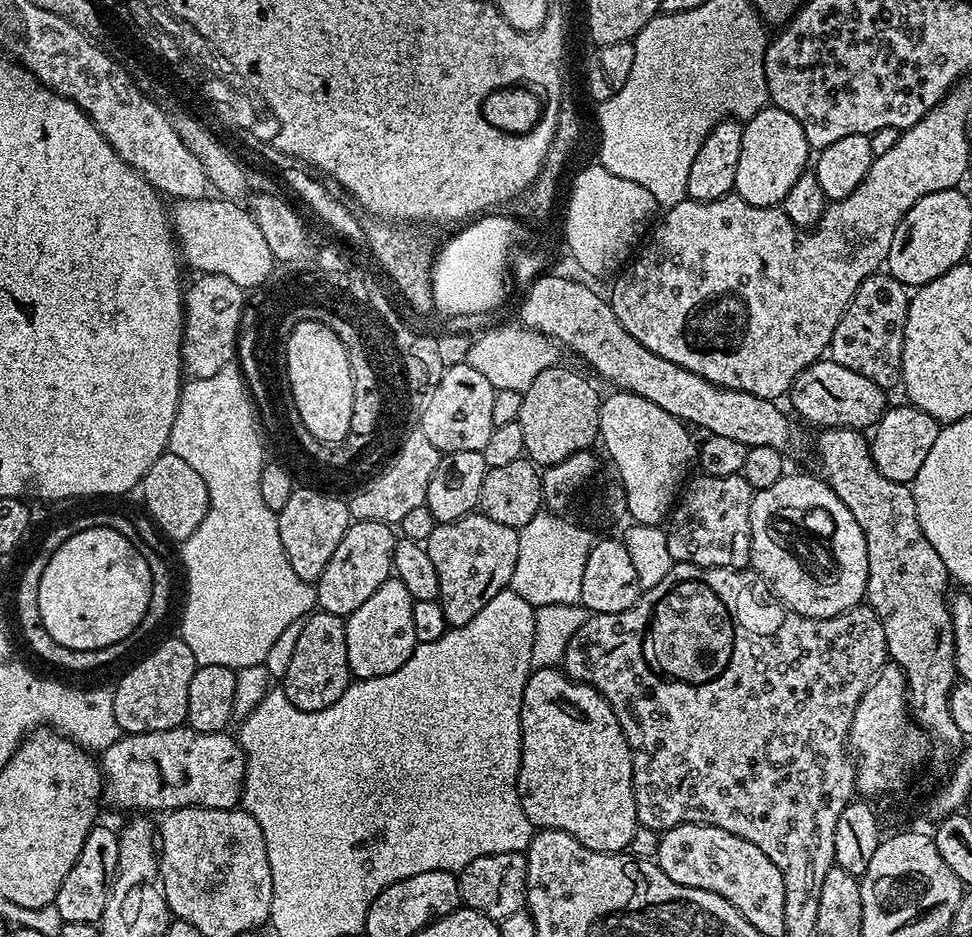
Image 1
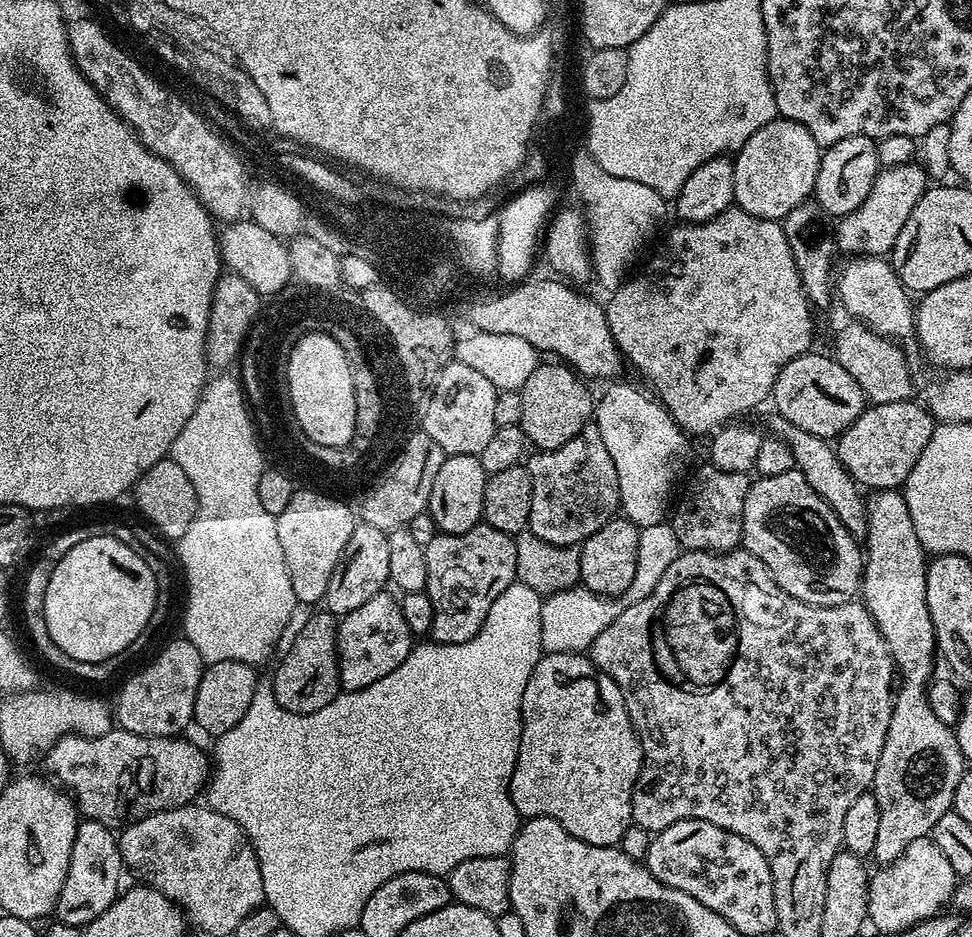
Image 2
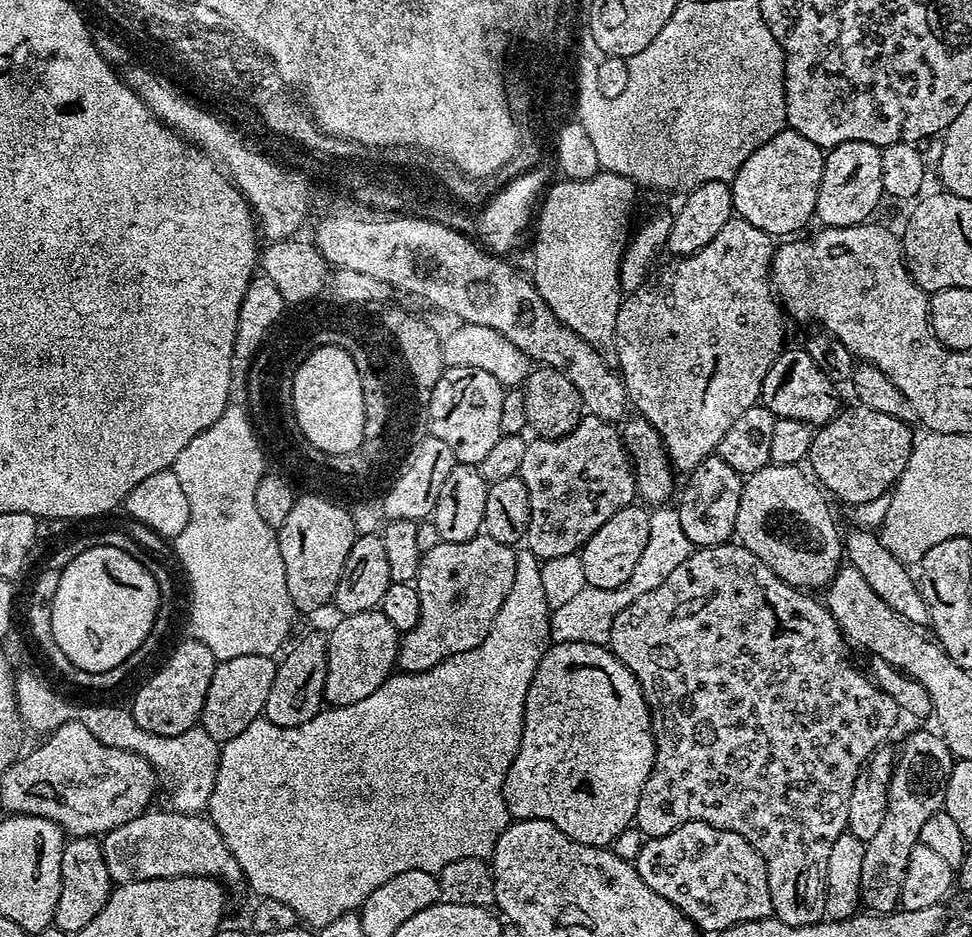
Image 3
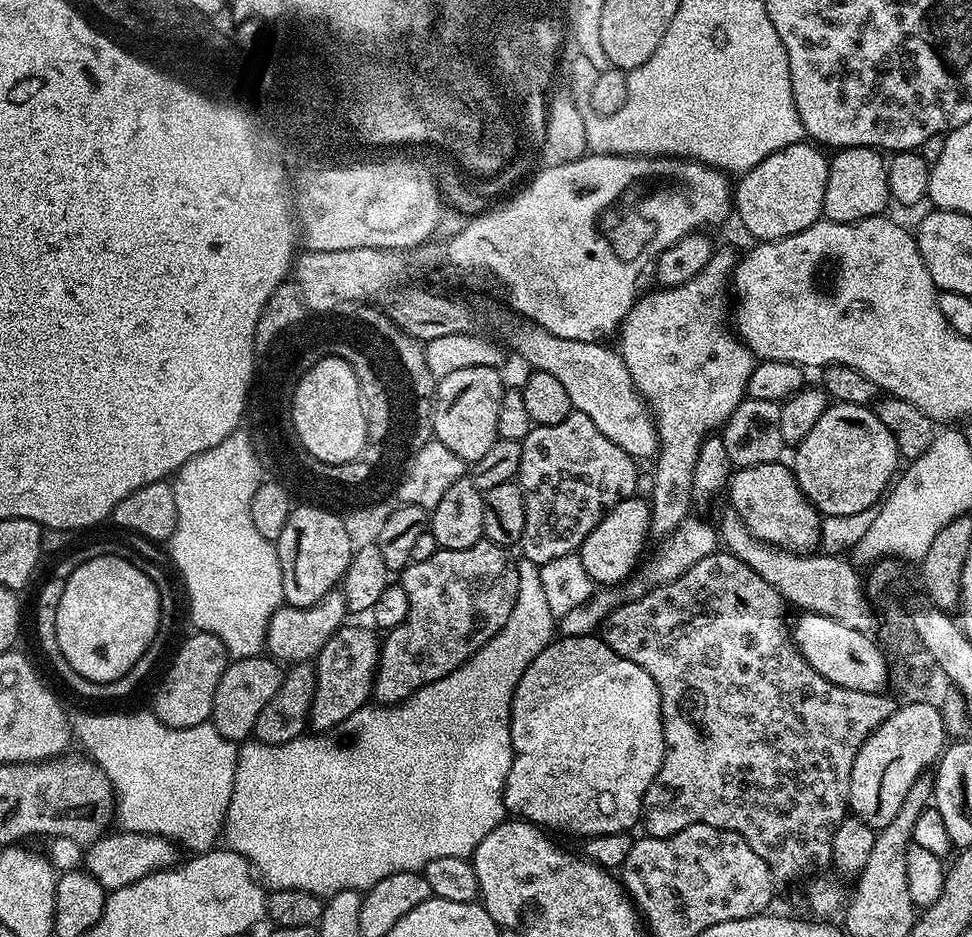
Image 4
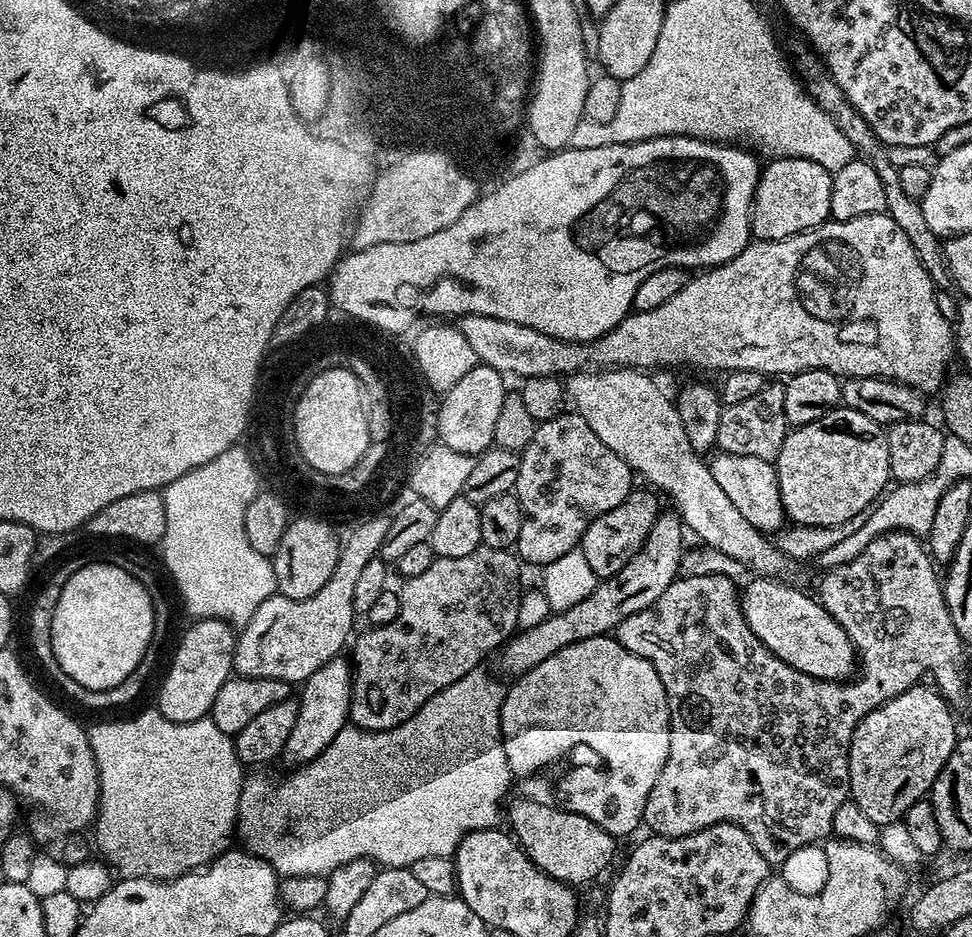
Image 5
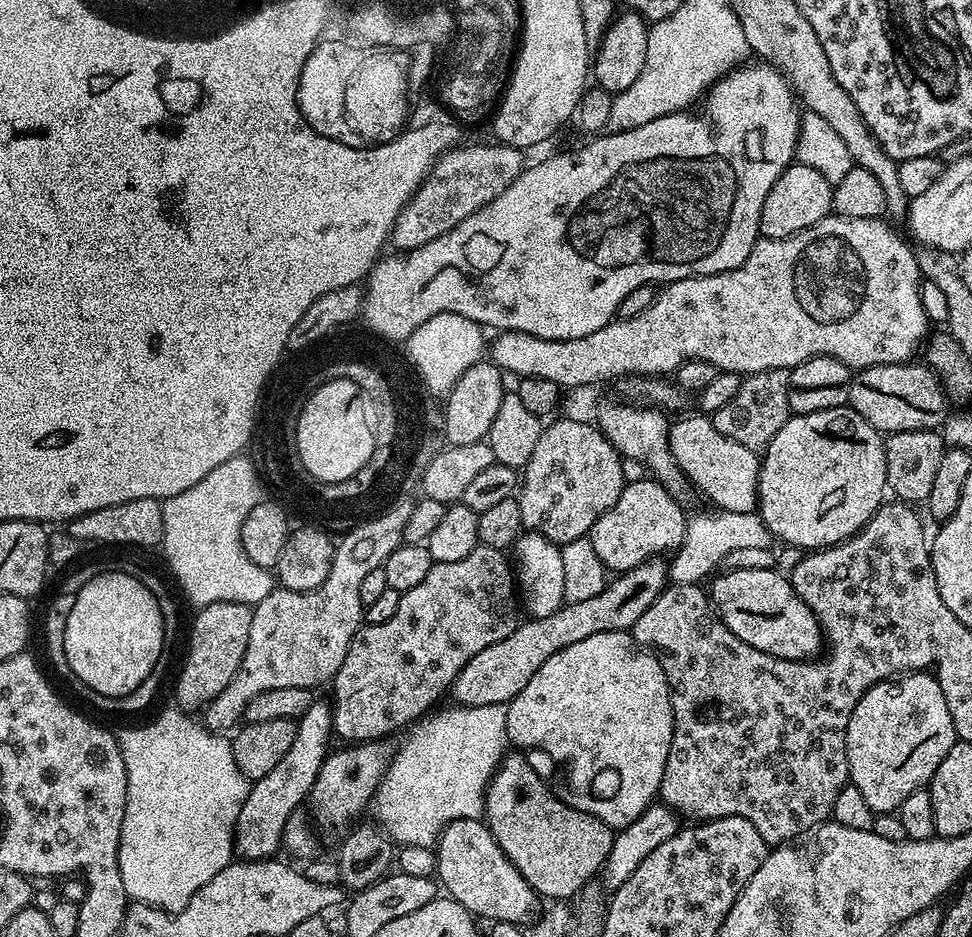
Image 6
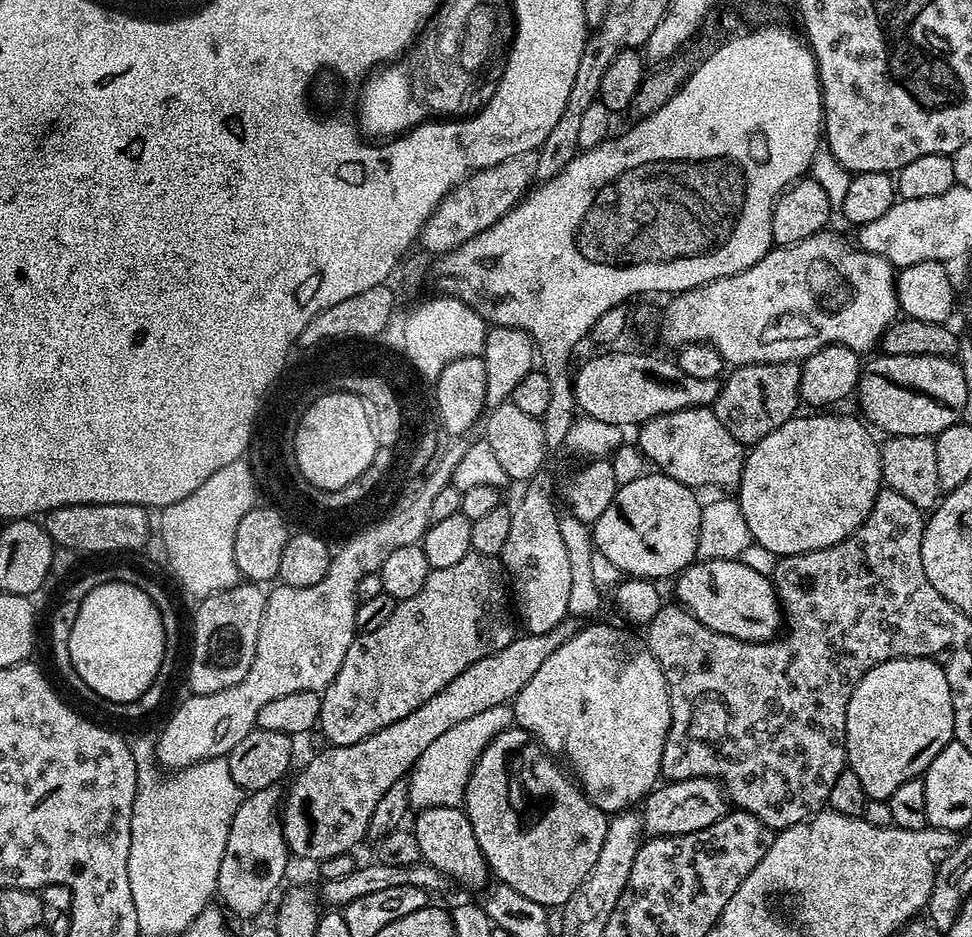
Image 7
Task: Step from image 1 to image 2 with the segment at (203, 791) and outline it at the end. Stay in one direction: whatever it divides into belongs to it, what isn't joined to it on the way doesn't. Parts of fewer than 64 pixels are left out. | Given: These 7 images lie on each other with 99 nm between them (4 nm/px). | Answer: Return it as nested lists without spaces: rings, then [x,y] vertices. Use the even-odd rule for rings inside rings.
[[[116,726],[104,737],[64,736],[49,749],[42,763],[48,767],[47,775],[57,785],[70,789],[79,815],[83,819],[102,822],[110,829],[120,830],[150,814],[193,803],[199,797],[196,796],[199,792],[201,795],[210,776],[210,756],[198,745],[184,739],[171,736],[139,736]]]

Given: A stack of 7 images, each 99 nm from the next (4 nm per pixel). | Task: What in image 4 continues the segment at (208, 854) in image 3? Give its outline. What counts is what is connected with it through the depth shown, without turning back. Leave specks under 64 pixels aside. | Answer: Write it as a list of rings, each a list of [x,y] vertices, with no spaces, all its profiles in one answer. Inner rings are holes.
[[[112,830],[87,845],[84,856],[83,871],[92,875],[108,892],[116,892],[122,886],[130,886],[130,882],[138,882],[138,878],[146,878],[152,872],[160,872],[163,868],[171,868],[177,863],[178,848],[164,836],[151,836],[145,832],[125,832]]]

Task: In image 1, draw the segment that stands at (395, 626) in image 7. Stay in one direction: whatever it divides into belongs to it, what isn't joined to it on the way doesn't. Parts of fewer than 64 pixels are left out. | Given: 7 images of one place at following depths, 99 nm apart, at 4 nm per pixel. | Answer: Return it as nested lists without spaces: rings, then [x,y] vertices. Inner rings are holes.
[[[478,510],[449,524],[436,525],[426,547],[434,562],[434,570],[438,570],[439,601],[448,625],[454,628],[466,626],[466,622],[473,620],[496,594],[509,587],[518,557],[518,538],[517,529],[502,526],[502,522],[494,522],[494,518],[486,518]]]

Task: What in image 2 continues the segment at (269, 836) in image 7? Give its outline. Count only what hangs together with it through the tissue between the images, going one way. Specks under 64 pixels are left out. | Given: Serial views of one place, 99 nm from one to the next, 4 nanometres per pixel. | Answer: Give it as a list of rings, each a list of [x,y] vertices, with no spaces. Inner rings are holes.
[[[388,590],[374,594],[374,598],[362,602],[362,606],[358,606],[358,610],[346,614],[339,621],[336,630],[336,657],[340,663],[341,689],[345,692],[362,690],[366,686],[378,682],[378,678],[386,678],[386,674],[390,674],[390,670],[398,670],[398,666],[402,666],[402,662],[406,662],[413,647],[414,637],[410,626],[406,626],[406,618],[402,618],[399,599]]]

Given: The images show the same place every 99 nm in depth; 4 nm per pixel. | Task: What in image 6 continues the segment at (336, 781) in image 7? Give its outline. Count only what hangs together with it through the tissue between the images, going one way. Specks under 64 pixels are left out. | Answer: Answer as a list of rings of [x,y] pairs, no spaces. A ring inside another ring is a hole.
[[[653,558],[609,579],[602,591],[592,598],[572,604],[564,602],[552,614],[525,619],[525,624],[524,621],[517,623],[515,630],[502,638],[502,642],[486,646],[486,650],[474,654],[474,658],[462,666],[452,683],[450,696],[460,706],[507,706],[518,690],[534,678],[534,670],[538,670],[550,654],[558,654],[558,650],[566,650],[566,646],[574,646],[574,642],[582,642],[582,638],[591,638],[593,634],[628,632],[669,583],[668,564],[663,559]],[[356,742],[351,746],[340,747],[344,748],[338,749],[337,752],[336,749],[329,751],[324,757],[322,770],[318,770],[318,778],[308,793],[306,808],[312,811],[310,820],[317,829],[347,829],[357,819],[355,816],[367,804],[369,807],[373,803],[376,787],[394,755],[393,745],[388,745],[388,742]]]

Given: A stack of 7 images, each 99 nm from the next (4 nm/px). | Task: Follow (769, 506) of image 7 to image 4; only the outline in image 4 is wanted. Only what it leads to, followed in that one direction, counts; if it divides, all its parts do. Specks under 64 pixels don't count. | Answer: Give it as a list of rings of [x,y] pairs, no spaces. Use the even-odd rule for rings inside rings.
[[[835,402],[829,403],[822,418],[818,418],[818,423],[810,429],[810,434],[806,434],[806,438],[802,438],[802,442],[795,445],[794,452],[796,457],[790,460],[792,473],[796,476],[802,494],[816,507],[821,517],[857,514],[867,507],[879,505],[897,475],[896,463],[901,463],[902,460],[896,449],[894,434],[890,434],[890,430],[882,426],[871,407]]]

